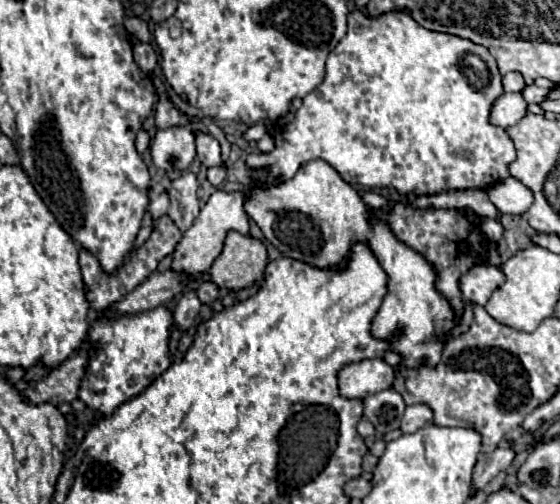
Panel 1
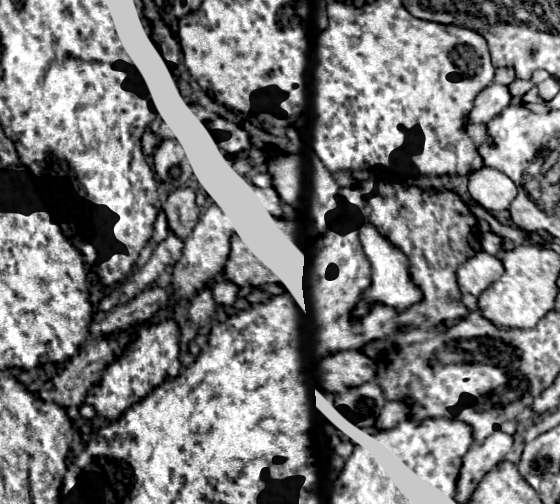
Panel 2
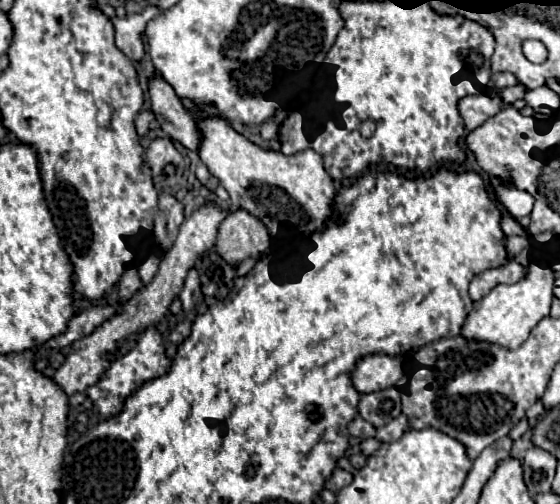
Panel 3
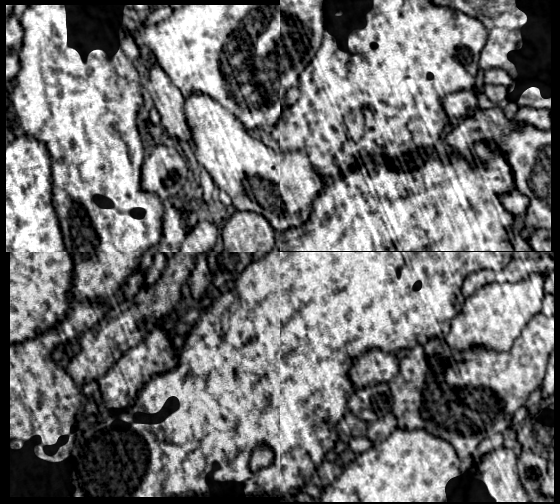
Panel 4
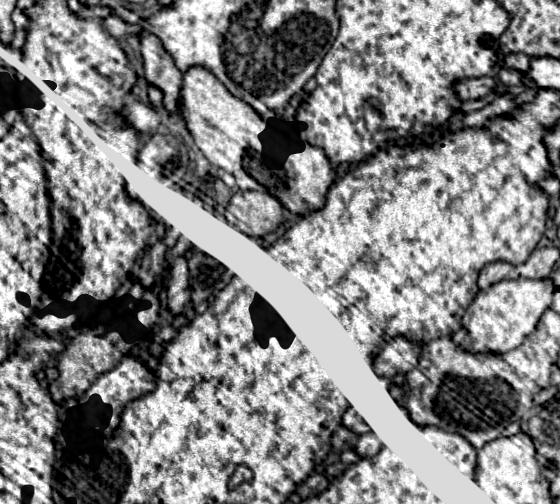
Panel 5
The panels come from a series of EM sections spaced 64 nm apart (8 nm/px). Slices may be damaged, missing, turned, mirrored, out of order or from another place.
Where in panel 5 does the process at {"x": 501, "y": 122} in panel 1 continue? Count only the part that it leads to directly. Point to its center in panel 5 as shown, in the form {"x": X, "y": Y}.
{"x": 480, "y": 87}

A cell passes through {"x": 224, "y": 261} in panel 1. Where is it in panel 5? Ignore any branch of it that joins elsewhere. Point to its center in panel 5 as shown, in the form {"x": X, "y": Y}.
{"x": 255, "y": 213}

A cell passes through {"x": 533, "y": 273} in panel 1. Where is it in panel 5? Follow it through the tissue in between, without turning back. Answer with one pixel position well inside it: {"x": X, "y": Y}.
{"x": 498, "y": 320}

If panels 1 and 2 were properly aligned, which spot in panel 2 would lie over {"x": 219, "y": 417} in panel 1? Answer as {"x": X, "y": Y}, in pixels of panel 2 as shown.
{"x": 232, "y": 423}

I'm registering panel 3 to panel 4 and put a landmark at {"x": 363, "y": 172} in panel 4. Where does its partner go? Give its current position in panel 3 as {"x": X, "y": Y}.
{"x": 372, "y": 173}

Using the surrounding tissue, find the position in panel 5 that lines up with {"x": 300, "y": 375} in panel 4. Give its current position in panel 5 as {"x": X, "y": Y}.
{"x": 294, "y": 390}

